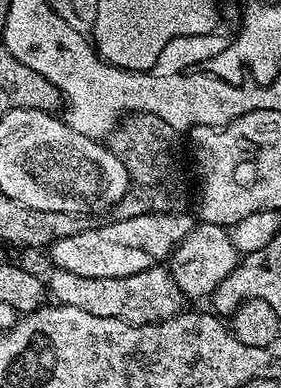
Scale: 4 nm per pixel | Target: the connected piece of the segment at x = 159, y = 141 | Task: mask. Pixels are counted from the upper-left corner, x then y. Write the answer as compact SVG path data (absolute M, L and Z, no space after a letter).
M129 113L120 118L119 124L108 134L109 150L123 163L129 176L129 191L115 206L116 216L120 219L131 219L144 213L184 213L189 205L189 181L185 178L185 161L181 158L183 149L182 134L171 123L163 123L159 115L150 113Z

